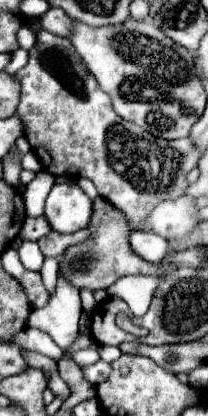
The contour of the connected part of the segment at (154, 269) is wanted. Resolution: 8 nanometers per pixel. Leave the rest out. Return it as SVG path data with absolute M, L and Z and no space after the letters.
M98 196L94 200L94 214L92 214L92 220L90 220L88 228L92 230L90 236L88 236L88 240L84 240L82 244L74 244L74 246L66 248L66 252L64 252L64 256L60 260L60 274L72 286L76 286L78 290L82 290L82 288L88 288L88 290L108 288L118 278L128 276L128 274L160 276L160 274L168 272L168 264L164 268L160 268L158 264L146 262L138 254L134 254L134 250L130 246L130 240L128 240L130 238L130 228L128 228L124 212L120 212L118 208L114 208L102 196Z

